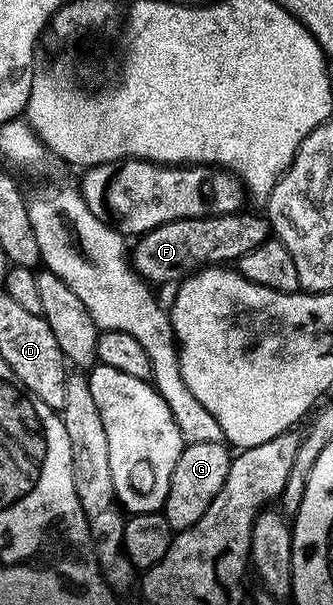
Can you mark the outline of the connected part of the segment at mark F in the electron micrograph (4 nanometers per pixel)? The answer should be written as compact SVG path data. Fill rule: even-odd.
M249 211L167 222L155 230L146 232L144 236L134 243L137 244L134 248L132 245L131 267L142 280L150 285L170 284L170 286L173 286L184 280L187 274L192 274L206 266L225 266L230 262L236 262L240 256L255 250L255 246L259 246L263 241L270 239L271 236L268 219L264 215L256 216L255 213Z

